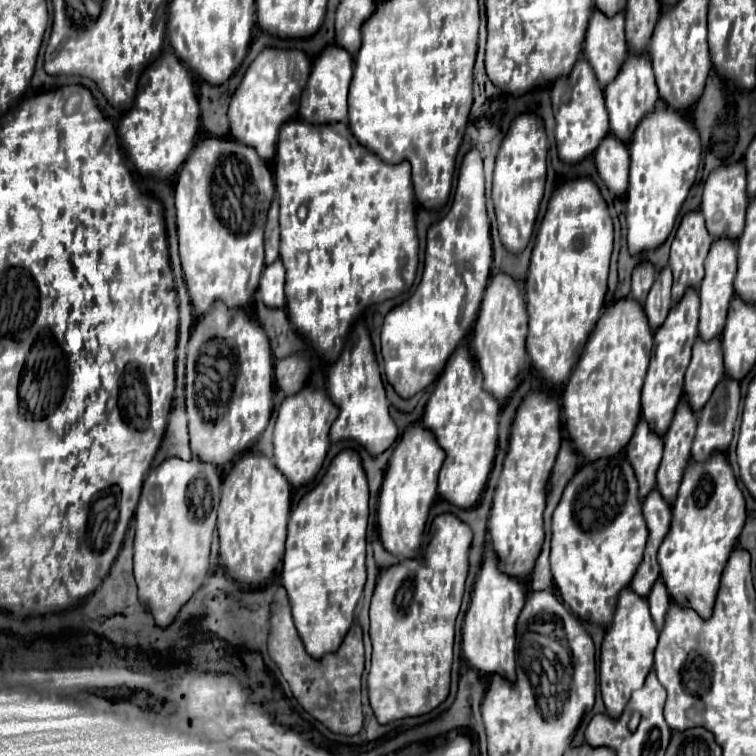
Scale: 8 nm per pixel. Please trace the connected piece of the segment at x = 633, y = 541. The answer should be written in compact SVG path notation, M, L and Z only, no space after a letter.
M618 454L594 462L584 462L576 470L576 476L572 476L572 480L568 482L568 488L564 488L564 496L552 516L550 564L552 564L554 584L560 590L564 604L570 606L570 610L584 620L610 626L616 610L618 592L630 584L642 560L646 538L648 538L648 528L642 516L642 502L638 498L634 468L630 466L628 458Z

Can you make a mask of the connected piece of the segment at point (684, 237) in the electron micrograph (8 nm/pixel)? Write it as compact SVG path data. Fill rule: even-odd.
M690 210L682 216L670 248L670 268L674 272L672 302L678 302L688 286L698 288L704 278L704 258L714 236L706 230L700 210Z

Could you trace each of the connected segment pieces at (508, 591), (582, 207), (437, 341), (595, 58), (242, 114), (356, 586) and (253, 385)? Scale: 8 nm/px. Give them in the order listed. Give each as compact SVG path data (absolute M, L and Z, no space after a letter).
M486 542L486 550L484 550L484 560L478 572L478 578L474 582L474 592L470 596L470 606L464 618L464 626L462 626L462 652L468 660L470 666L474 666L478 672L482 674L502 674L508 680L516 678L514 672L514 644L516 644L516 620L518 614L522 610L526 602L526 590L522 586L520 580L512 580L512 576L504 576L504 572L500 572L500 568L496 568L496 560L492 560L492 548L488 548Z
M590 176L562 182L552 192L546 214L540 222L536 242L532 248L528 276L524 282L528 316L530 316L526 348L532 358L534 368L552 384L562 384L568 380L588 340L588 334L592 332L596 320L600 318L600 310L604 306L604 296L606 296L610 254L612 254L612 218L608 214L608 206L596 182Z
M472 148L462 160L448 214L428 228L424 274L418 288L384 318L384 370L388 382L402 398L414 396L436 380L448 356L476 320L482 292L490 280L490 271L496 271L493 268L491 223L486 208L482 158L480 152Z
M594 8L586 30L584 56L592 64L602 88L618 74L626 54L628 44L624 36L624 12L608 18L604 12Z
M264 48L248 66L240 86L232 94L228 108L230 136L246 146L256 148L262 160L272 160L280 126L298 116L298 102L310 74L310 66L312 62L302 50Z
M342 450L330 462L322 480L308 490L298 506L290 514L288 540L282 564L282 586L288 592L294 624L306 646L306 652L314 658L334 652L342 638L346 636L352 620L354 608L362 596L366 582L366 524L368 524L368 480L360 462L358 452Z
M216 300L210 312L204 314L192 328L186 356L186 410L188 410L188 428L190 428L190 446L192 454L198 454L204 462L216 466L230 464L238 454L250 450L256 438L264 432L274 398L274 356L268 344L264 326L256 320L250 310L234 308L230 310L224 302Z

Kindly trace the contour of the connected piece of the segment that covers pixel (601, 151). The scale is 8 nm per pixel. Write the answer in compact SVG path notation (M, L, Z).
M614 134L604 136L594 152L596 168L604 184L618 196L628 188L628 146Z

